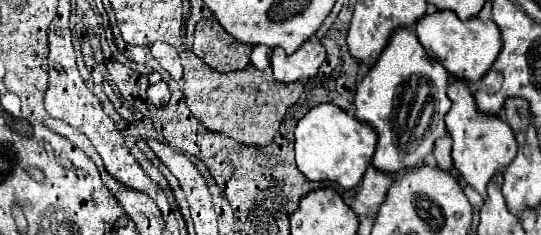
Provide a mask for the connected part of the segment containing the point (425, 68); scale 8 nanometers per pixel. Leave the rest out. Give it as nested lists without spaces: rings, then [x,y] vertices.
[[[407,27],[395,29],[387,47],[361,79],[355,93],[355,117],[375,127],[379,141],[371,165],[397,173],[403,167],[417,167],[431,153],[437,137],[447,133],[445,115],[451,109],[447,97],[447,69],[433,61]]]

